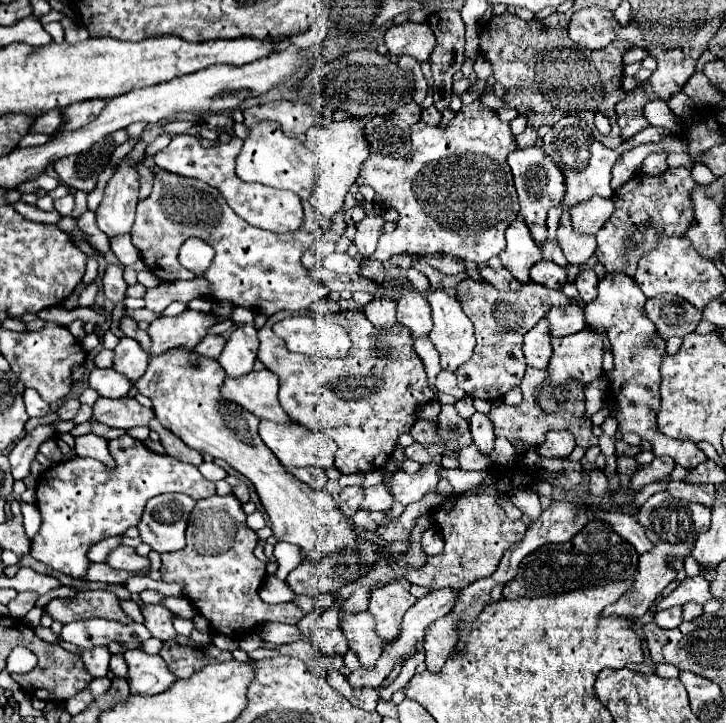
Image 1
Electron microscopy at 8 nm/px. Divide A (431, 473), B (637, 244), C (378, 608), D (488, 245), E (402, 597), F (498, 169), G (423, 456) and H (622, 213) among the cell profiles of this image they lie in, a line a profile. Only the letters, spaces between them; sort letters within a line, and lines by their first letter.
A
B H
C E
D F
G

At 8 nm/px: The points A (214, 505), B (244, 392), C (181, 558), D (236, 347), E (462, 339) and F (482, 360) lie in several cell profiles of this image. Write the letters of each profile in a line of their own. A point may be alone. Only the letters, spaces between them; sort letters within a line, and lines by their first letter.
A C
B
D
E
F

